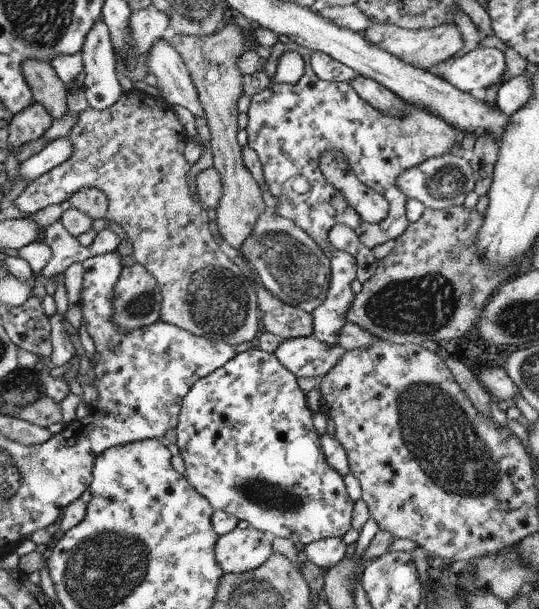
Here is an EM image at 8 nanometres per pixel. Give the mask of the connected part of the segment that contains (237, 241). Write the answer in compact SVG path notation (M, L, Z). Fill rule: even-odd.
M234 23L217 28L213 34L203 34L201 37L175 34L171 40L166 40L179 52L179 56L186 64L206 115L211 131L213 167L219 172L223 183L223 196L216 208L216 223L220 235L237 256L243 256L241 246L251 236L253 226L267 208L261 188L244 165L242 146L237 142L239 132L237 118L240 113L237 109L237 100L244 92L242 81L244 74L241 74L237 60L250 48L247 36L243 25Z

